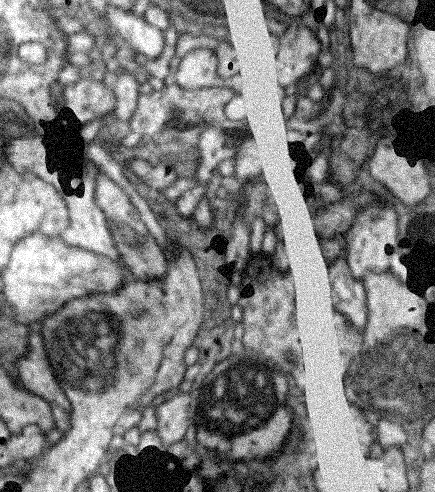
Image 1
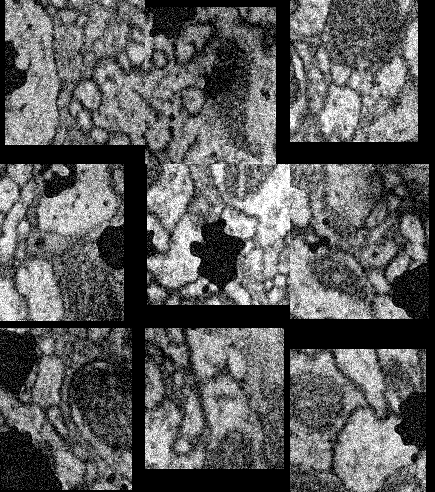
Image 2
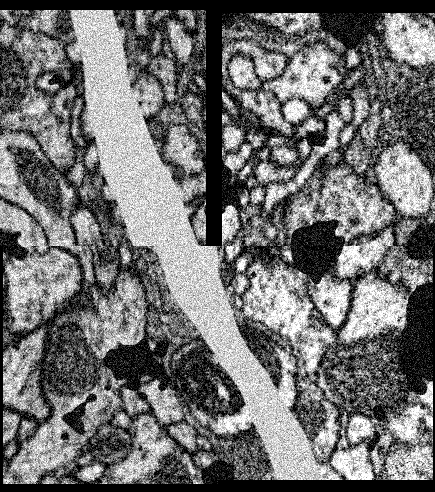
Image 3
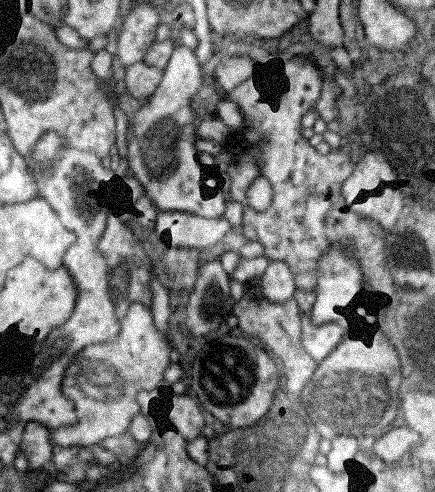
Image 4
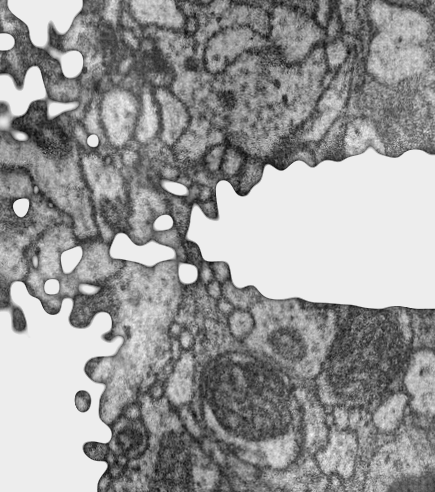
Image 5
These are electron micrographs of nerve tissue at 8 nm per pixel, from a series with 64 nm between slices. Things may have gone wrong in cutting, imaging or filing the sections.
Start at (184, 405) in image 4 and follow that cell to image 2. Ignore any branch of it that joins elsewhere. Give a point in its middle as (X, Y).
(47, 392)

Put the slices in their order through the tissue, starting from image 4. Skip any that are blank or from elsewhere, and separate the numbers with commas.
4, 3, 1, 5, 2

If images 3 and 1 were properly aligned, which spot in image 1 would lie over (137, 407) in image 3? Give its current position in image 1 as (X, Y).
(145, 429)

